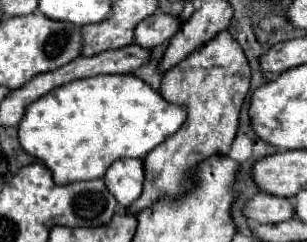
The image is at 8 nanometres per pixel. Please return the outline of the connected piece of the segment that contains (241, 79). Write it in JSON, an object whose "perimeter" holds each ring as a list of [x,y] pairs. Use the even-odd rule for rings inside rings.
{"perimeter":[[[228,29],[214,35],[212,41],[198,47],[198,51],[186,57],[186,61],[178,63],[178,67],[172,67],[168,73],[164,73],[160,87],[162,97],[170,103],[186,105],[188,119],[174,135],[170,135],[164,143],[160,143],[154,151],[150,151],[150,155],[144,157],[144,171],[146,171],[144,191],[128,207],[130,213],[138,213],[140,209],[150,207],[162,195],[170,197],[182,195],[186,173],[192,167],[196,167],[202,159],[214,153],[230,151],[238,131],[240,107],[244,103],[248,89],[250,89],[250,65],[242,47],[230,35]]]}

